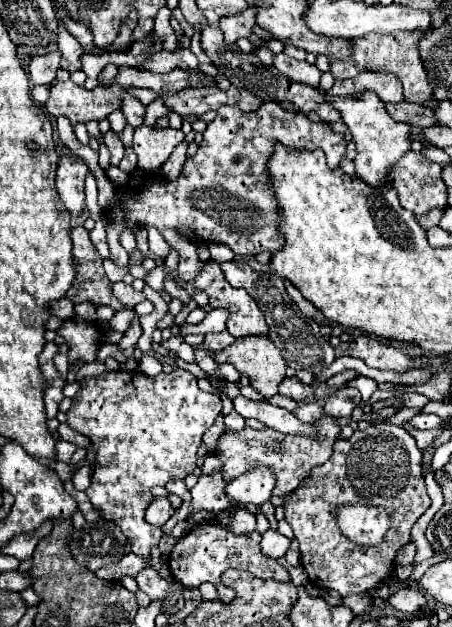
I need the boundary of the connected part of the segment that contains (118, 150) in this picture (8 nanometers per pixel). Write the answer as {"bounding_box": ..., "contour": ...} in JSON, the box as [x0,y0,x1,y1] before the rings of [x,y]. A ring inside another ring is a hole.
{"bounding_box":[104,130,124,166],"contour":[[[112,130],[106,132],[106,134],[104,134],[104,144],[106,144],[108,150],[110,150],[110,164],[112,164],[112,166],[118,166],[120,160],[122,160],[122,156],[124,156],[124,146],[122,146],[118,134],[114,134]]]}

